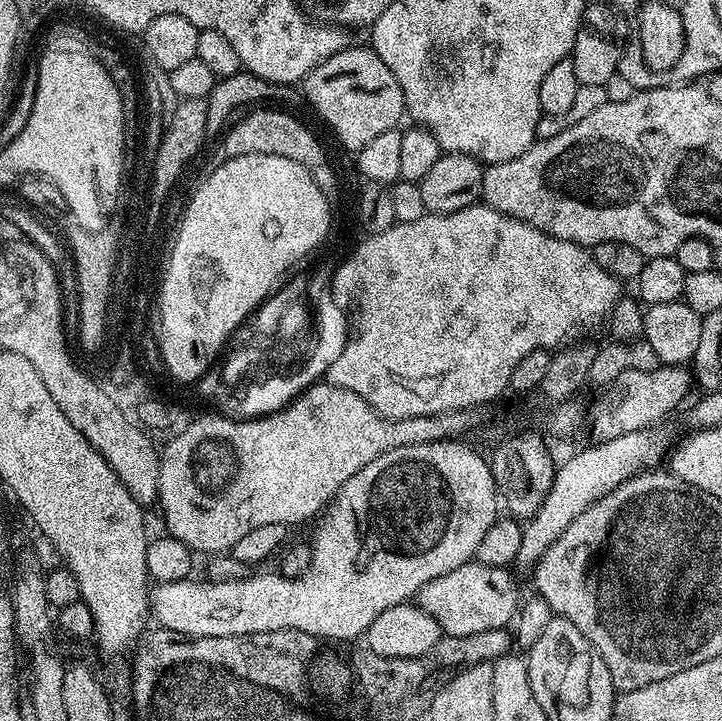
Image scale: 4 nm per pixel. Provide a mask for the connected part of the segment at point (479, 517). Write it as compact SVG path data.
M449 438L438 442L426 442L418 446L398 446L394 450L386 450L386 454L374 458L374 462L366 462L366 466L362 466L362 470L358 470L354 478L350 478L337 490L336 497L323 517L324 525L317 530L316 540L311 541L310 566L298 579L291 580L272 571L273 573L264 572L261 576L245 574L236 580L189 578L178 582L160 582L150 592L150 612L154 620L157 620L155 623L161 628L169 628L170 631L183 636L245 636L262 631L293 628L305 631L306 634L317 637L321 641L352 640L355 636L363 637L367 633L370 622L374 622L374 618L378 618L382 610L411 601L419 593L420 588L426 586L426 582L434 582L434 578L442 578L442 574L450 574L450 570L458 570L458 566L473 563L478 546L482 546L482 538L486 535L486 530L490 530L490 526L498 518L498 512L496 512L498 493L492 477L491 463L485 457L483 460L474 449L459 444L460 442L459 439Z

